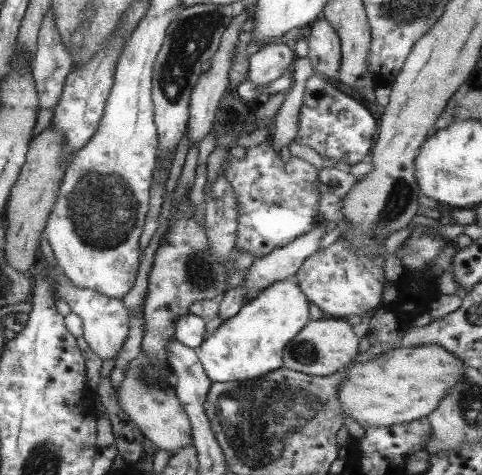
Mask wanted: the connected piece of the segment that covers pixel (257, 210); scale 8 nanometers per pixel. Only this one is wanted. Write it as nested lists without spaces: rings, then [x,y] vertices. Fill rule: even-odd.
[[[267,141],[257,146],[246,149],[244,159],[230,157],[227,164],[223,164],[223,176],[231,185],[237,197],[238,225],[236,247],[243,252],[248,252],[255,257],[263,257],[270,254],[272,250],[283,248],[296,238],[303,237],[316,226],[316,216],[320,211],[320,192],[318,170],[304,162],[302,158],[292,157],[287,165],[280,153]]]

